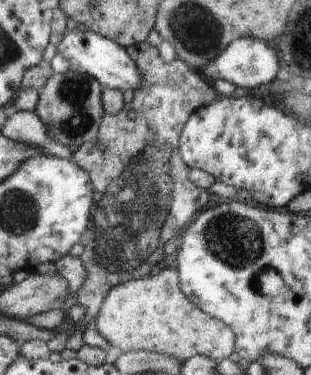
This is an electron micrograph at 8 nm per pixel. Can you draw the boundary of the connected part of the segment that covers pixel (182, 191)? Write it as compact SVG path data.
M146 41L126 48L126 53L140 69L144 87L134 93L134 99L125 103L121 111L105 114L95 141L83 143L71 157L76 165L88 172L93 185L93 204L88 227L82 234L83 252L79 257L86 268L87 276L78 291L78 304L83 305L86 312L82 321L69 326L67 330L57 332L56 337L48 341L51 352L60 353L66 347L68 337L76 329L82 329L84 325L96 321L104 298L113 287L147 277L162 266L162 259L166 257L164 247L168 239L176 238L182 227L186 227L194 219L194 215L210 203L209 191L198 189L188 180L189 168L180 157L178 143L188 117L218 99L219 94L213 83L178 58L164 63L158 49Z

